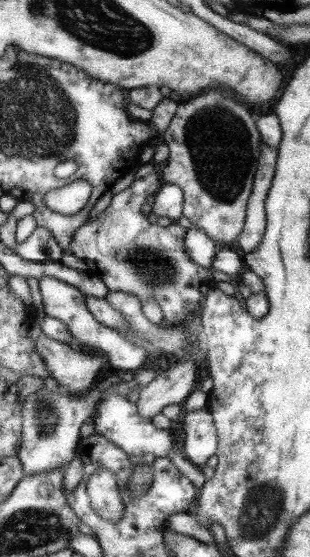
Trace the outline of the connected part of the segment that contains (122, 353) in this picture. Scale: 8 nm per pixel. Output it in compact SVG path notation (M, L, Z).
M40 277L37 281L45 315L64 323L72 338L76 338L81 344L86 344L90 347L94 346L98 349L99 354L106 358L108 365L116 373L128 370L134 371L146 364L149 357L146 350L138 345L134 345L133 342L124 338L122 334L118 334L116 330L110 329L96 321L92 314L86 310L84 296L76 288L52 277Z

